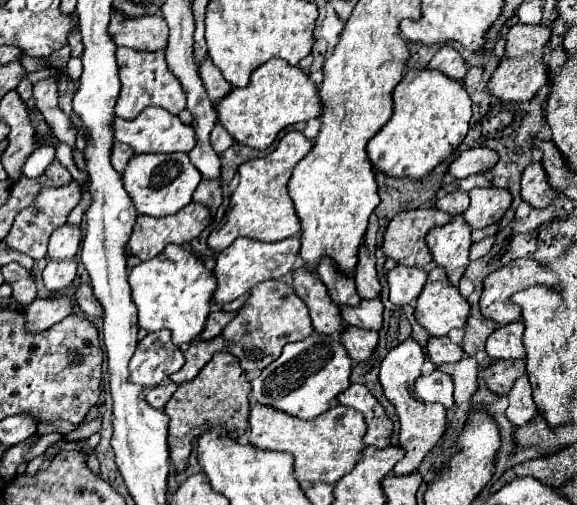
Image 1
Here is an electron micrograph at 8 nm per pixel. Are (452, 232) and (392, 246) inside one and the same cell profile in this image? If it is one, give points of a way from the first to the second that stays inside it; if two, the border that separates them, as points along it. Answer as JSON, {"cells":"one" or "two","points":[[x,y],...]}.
{"cells":"two","points":[[432,265],[432,255],[429,251],[429,246],[426,242],[427,235],[431,232],[431,229],[450,223],[453,220],[453,216]]}

